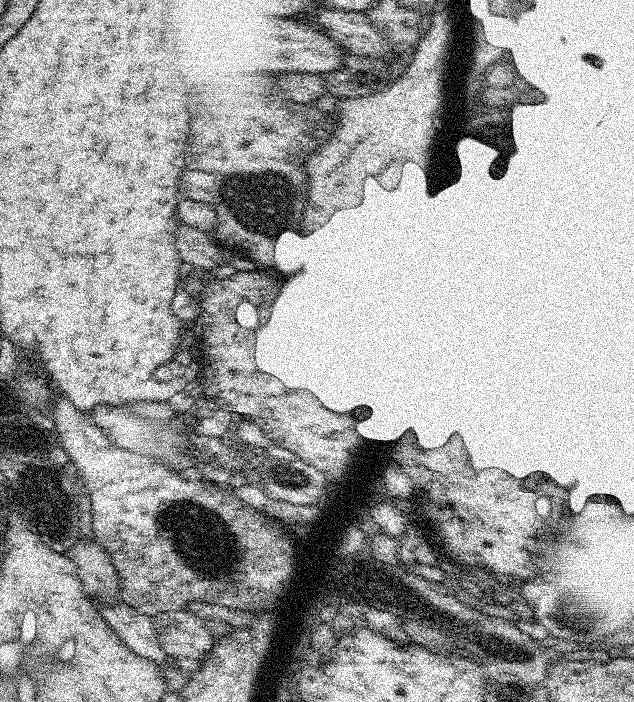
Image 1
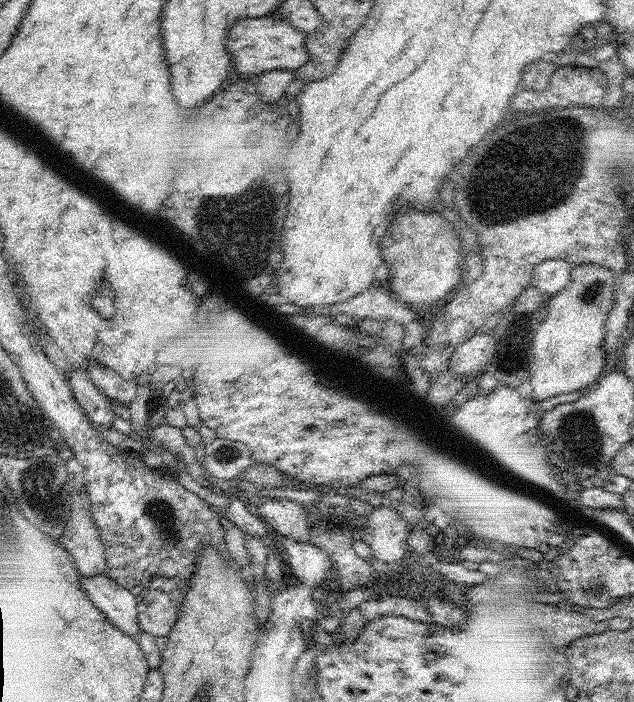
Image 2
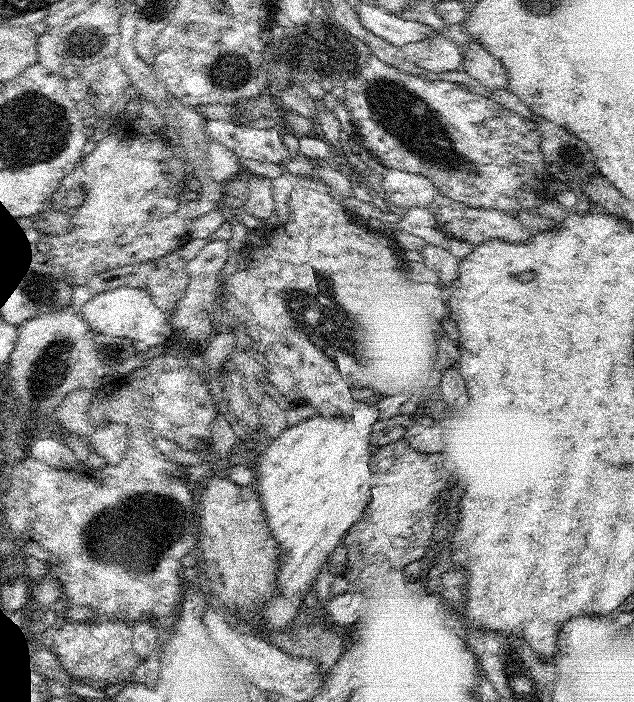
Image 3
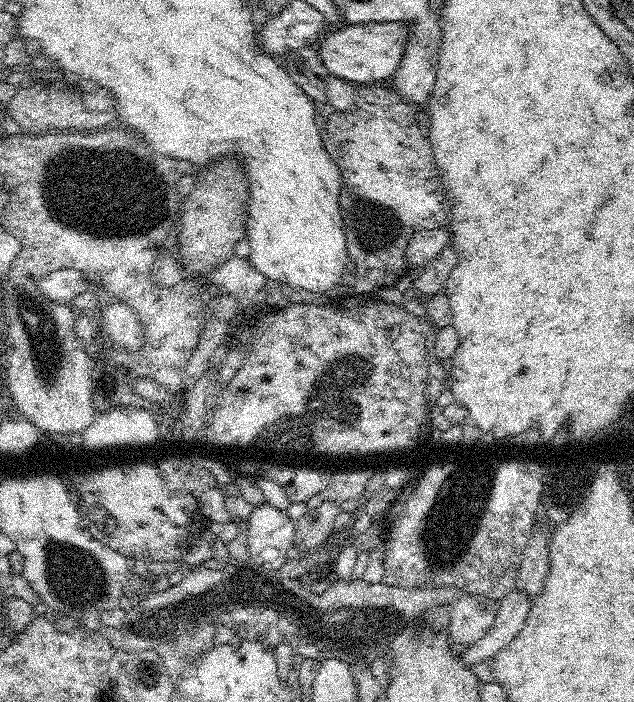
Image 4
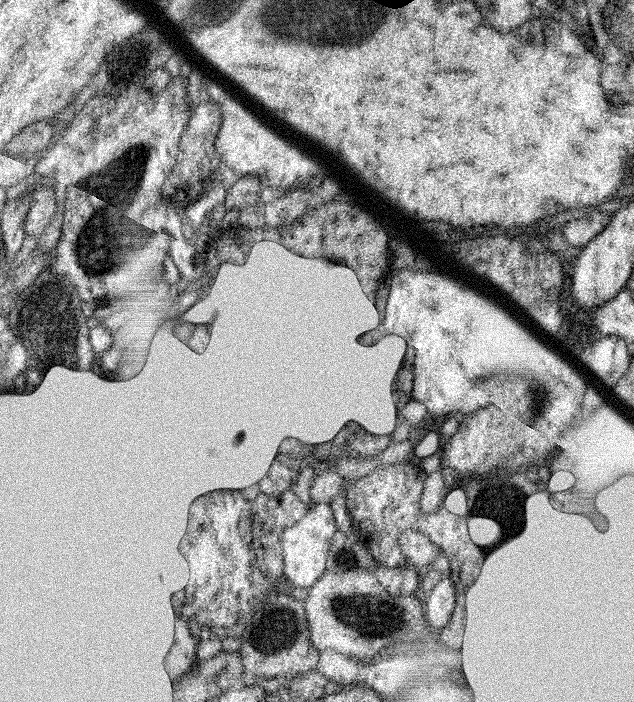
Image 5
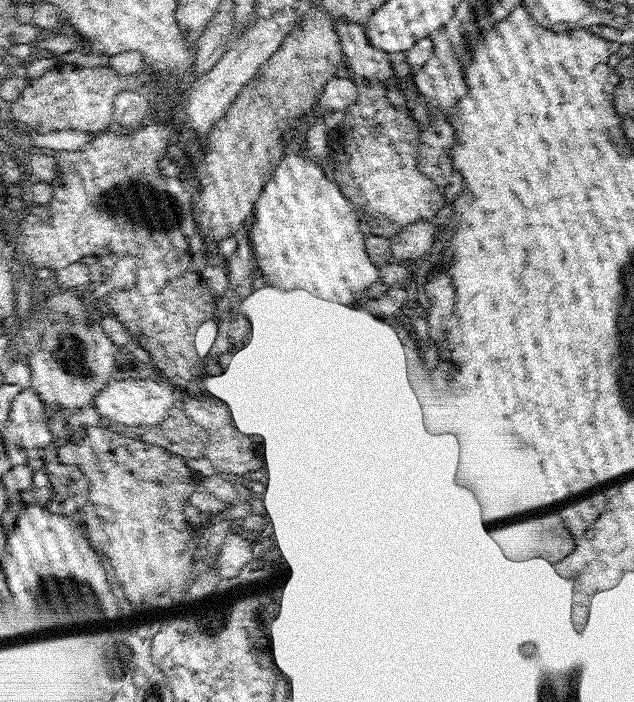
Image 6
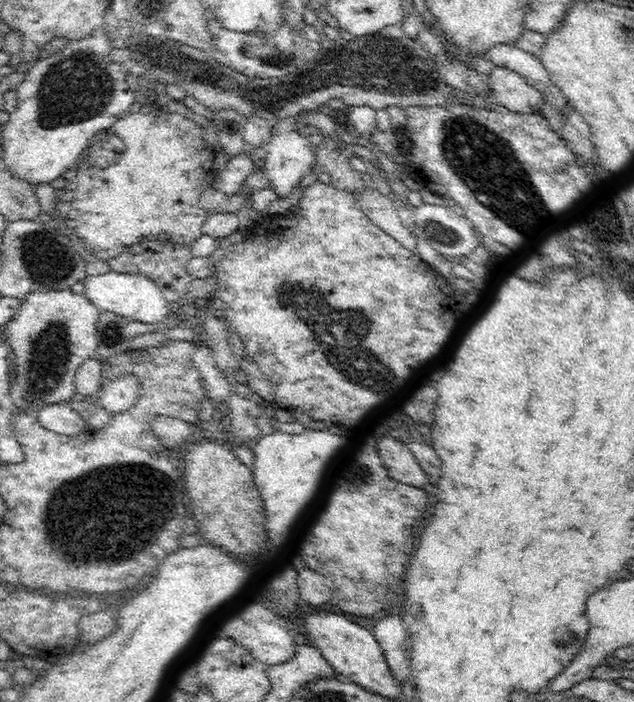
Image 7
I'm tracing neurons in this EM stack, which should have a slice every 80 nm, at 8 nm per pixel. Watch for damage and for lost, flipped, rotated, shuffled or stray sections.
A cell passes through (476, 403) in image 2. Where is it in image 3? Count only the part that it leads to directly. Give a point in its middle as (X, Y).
(122, 312)

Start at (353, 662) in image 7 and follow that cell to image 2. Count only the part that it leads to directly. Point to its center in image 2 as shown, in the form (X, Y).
(264, 44)

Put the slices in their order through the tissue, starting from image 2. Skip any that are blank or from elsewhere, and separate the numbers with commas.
2, 1, 4, 7, 5, 3, 6

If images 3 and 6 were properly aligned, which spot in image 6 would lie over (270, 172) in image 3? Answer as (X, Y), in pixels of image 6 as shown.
(268, 558)

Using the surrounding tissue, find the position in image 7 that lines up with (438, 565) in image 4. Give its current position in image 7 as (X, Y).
(477, 136)

